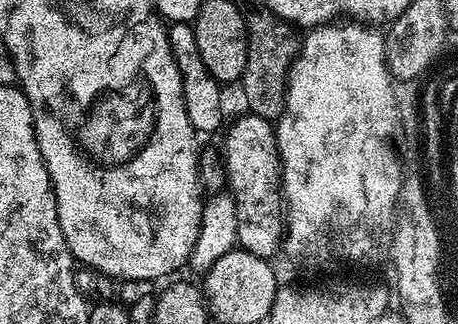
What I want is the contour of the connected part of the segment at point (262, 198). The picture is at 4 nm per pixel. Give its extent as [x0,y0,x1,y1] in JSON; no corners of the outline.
[221,111,283,259]

